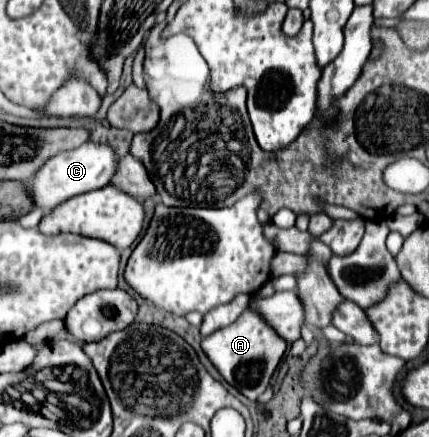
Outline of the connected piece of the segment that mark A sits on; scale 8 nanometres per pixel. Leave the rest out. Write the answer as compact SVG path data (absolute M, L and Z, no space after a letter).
M246 309L232 325L226 325L204 337L202 349L230 385L234 385L250 401L256 401L266 391L268 381L286 351L286 341L280 339L258 313Z

